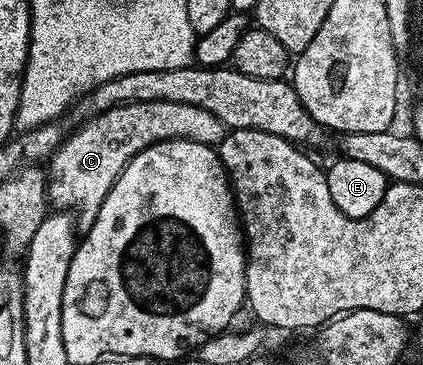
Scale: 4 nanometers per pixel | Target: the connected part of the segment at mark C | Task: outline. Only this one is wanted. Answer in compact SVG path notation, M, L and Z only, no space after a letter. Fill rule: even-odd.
M171 100L136 102L116 106L107 112L82 121L77 131L70 133L47 162L49 183L48 205L61 212L75 215L78 231L87 232L93 227L107 192L123 172L125 165L139 152L160 142L173 142L182 138L216 147L225 137L227 128L207 108L195 104L171 104Z

